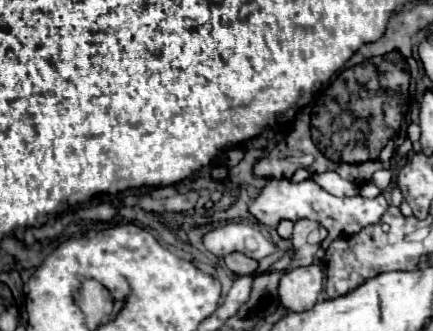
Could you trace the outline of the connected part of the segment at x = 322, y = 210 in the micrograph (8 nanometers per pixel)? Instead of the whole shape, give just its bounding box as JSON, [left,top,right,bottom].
[248,178,388,238]

